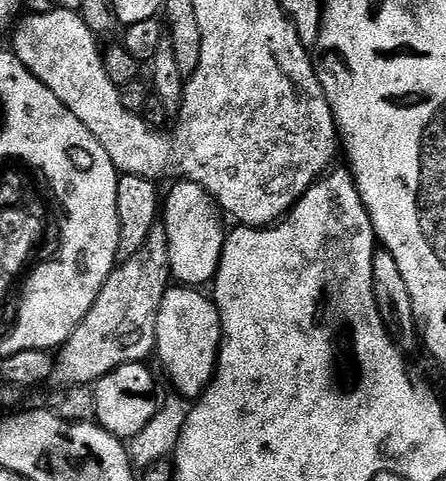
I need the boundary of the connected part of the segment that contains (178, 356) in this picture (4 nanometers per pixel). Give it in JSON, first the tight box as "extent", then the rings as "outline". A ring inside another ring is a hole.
{"extent":[156,286,220,399],"outline":[[[169,286],[158,309],[156,350],[173,387],[187,399],[196,399],[211,383],[219,360],[220,314],[215,302],[192,287]]]}

